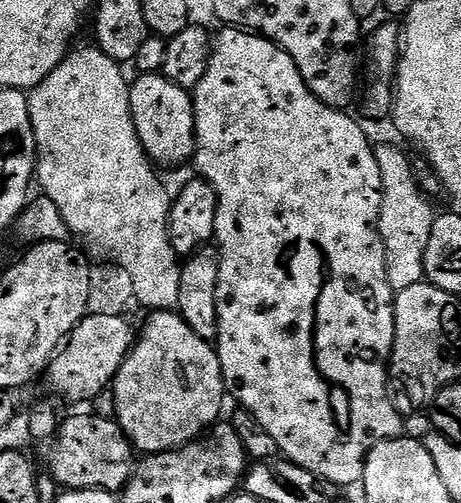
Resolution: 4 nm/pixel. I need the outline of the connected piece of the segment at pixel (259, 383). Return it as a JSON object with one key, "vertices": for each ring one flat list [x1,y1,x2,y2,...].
{"vertices":[[228,26,220,29,222,32,215,36,211,44,211,55,209,57,209,69,205,71,205,76,198,82,193,97,193,113,195,114,195,134,197,135,197,146,195,149,195,165,199,171,200,179,205,180,215,190,217,195,217,213,215,214,215,247,221,258,219,266,219,286,217,287,217,338,215,347,217,357,221,363,221,373,225,379,225,387,228,395,233,396,238,400,240,407,252,414,259,422,259,426,263,426,263,430,267,430,267,434,271,434,271,438,275,438,280,455,284,459,297,464,300,468,306,468,312,476,318,481,328,482,334,486,340,484,360,485,361,475,365,469,365,459,367,454,378,444,384,440,396,440,403,432,403,416,402,413,397,413,395,405,389,401,389,384,391,388,391,357,393,355,393,343,395,342,395,314,393,313,393,302,395,293,393,288,387,282,387,266,385,265,385,247,381,241,381,234,378,225,381,223,381,191,383,190,383,182,379,174,379,162,374,145,369,145,369,140,365,137,365,132,352,120,348,115,348,111,340,108,332,108,324,104,318,96,313,93,307,86,307,82,303,82,303,74,299,74,299,70,295,66,295,62,286,54,283,49,270,42,263,35,255,32,247,32,239,28,231,28]]}

